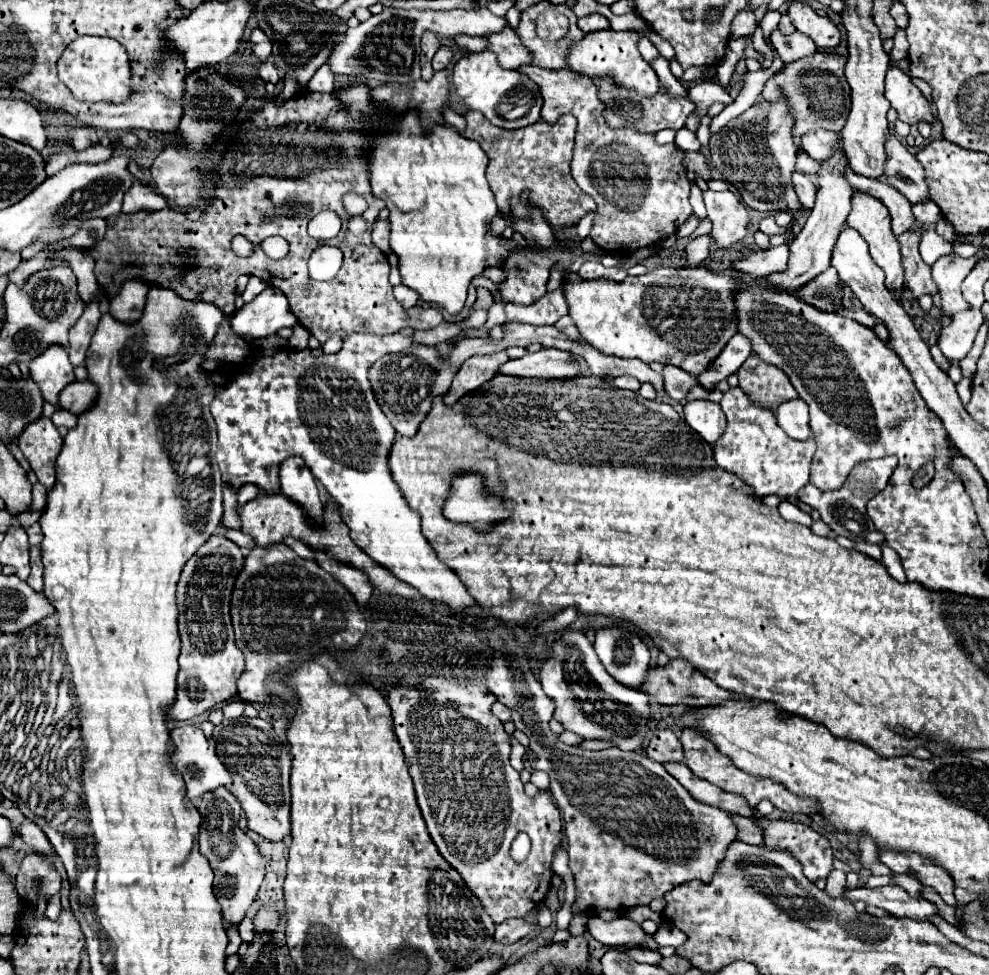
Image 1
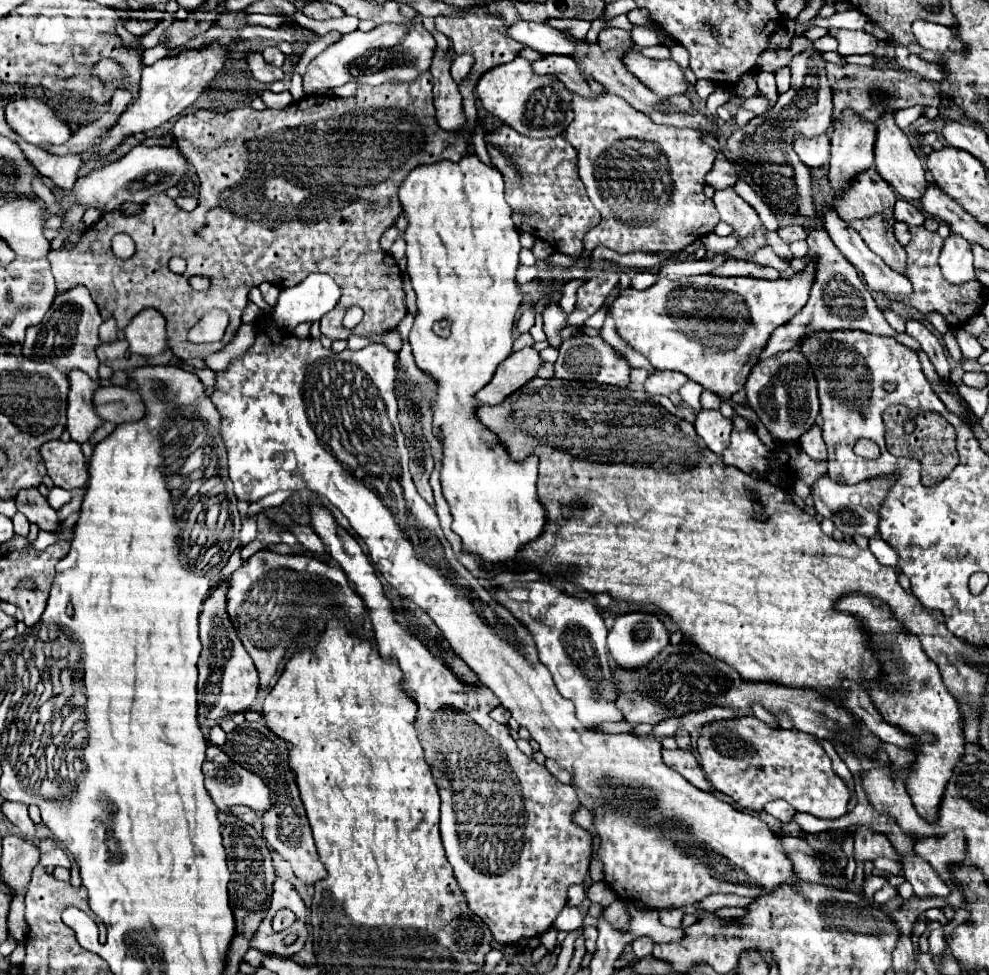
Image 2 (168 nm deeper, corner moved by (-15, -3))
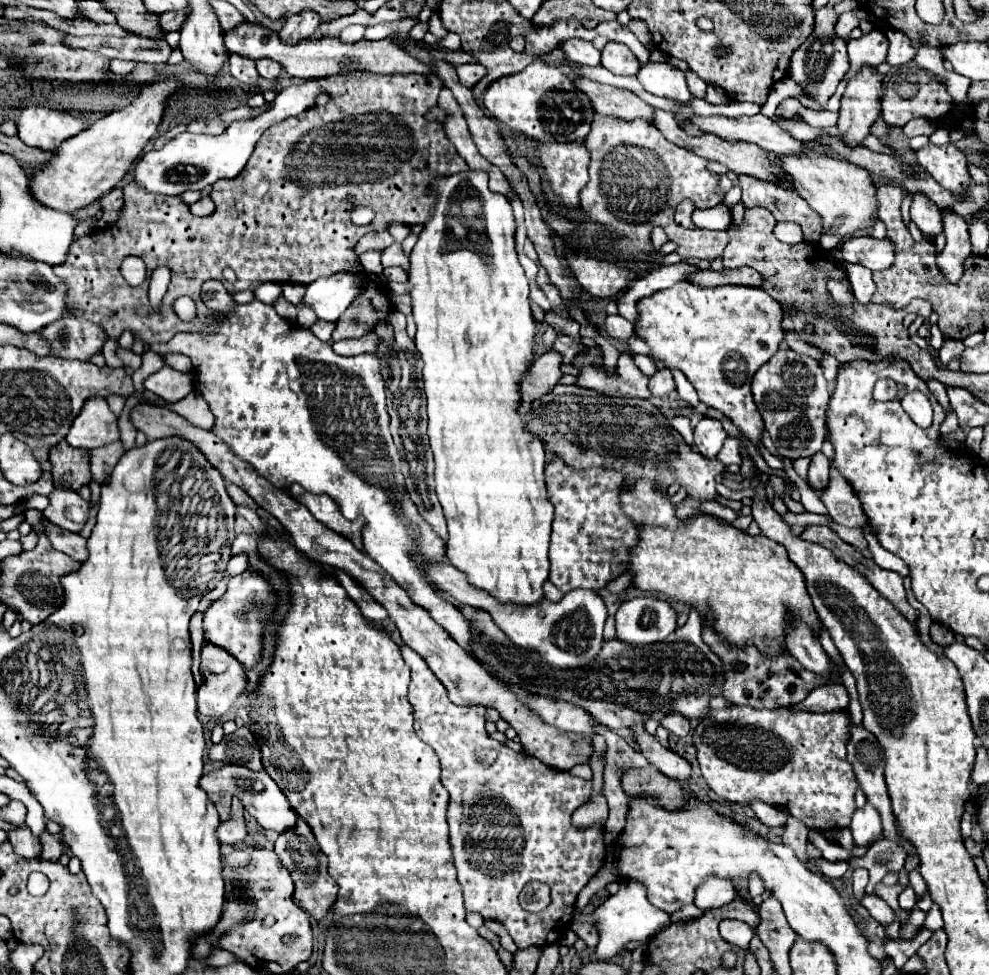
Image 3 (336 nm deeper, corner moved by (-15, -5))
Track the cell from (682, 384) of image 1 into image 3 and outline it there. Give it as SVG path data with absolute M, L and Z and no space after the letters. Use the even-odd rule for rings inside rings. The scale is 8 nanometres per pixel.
M661 368L661 370L657 370L657 372L649 378L649 392L651 392L651 396L663 398L663 396L671 394L673 390L675 390L675 380L673 380L671 370Z

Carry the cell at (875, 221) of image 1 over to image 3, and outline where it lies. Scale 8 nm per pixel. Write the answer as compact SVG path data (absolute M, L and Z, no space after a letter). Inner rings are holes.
M809 150L795 158L789 156L783 166L787 172L791 172L801 198L805 198L807 204L823 218L823 234L819 238L819 246L823 250L835 248L837 240L851 232L871 230L875 226L879 210L877 188L865 168Z

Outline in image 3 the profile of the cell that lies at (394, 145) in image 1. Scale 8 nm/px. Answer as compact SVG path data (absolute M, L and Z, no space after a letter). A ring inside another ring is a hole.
M467 170L467 172L459 172L453 176L437 176L431 180L429 184L429 194L435 196L435 212L429 218L429 222L423 226L419 240L415 244L415 248L411 250L411 270L409 270L409 294L411 294L411 302L413 302L413 318L417 324L417 336L415 336L415 344L417 344L417 352L421 354L423 360L423 390L427 396L427 416L429 416L429 428L427 428L427 436L429 436L429 444L435 456L435 482L437 482L437 498L443 506L445 518L447 518L447 526L449 526L449 540L447 540L447 558L449 562L459 568L461 572L465 572L469 576L469 582L475 588L483 588L491 594L495 594L501 602L515 602L515 604L533 604L537 600L543 598L543 582L549 576L549 534L551 534L551 522L553 522L553 506L547 500L547 492L545 492L545 448L541 444L541 440L537 436L531 436L523 430L523 420L517 414L517 402L519 402L519 390L517 390L517 382L521 378L521 374L527 370L529 362L533 360L533 346L535 346L535 320L531 314L531 306L529 306L529 284L527 278L523 274L523 268L517 260L517 252L515 252L515 220L513 220L513 208L509 204L509 200L499 194L499 192L491 192L487 186L487 174L483 170ZM447 238L487 238L489 242L489 250L487 252L475 252L471 248L445 248Z

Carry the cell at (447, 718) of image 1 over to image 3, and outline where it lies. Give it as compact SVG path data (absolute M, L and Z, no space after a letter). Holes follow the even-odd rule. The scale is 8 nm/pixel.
M399 644L399 650L405 658L405 664L411 668L411 684L409 684L409 702L415 710L415 730L417 736L429 744L441 760L441 782L447 788L451 800L447 806L447 822L449 822L449 844L455 858L457 880L463 888L463 900L467 912L477 912L485 922L499 922L515 940L517 948L527 946L545 946L557 942L563 930L571 924L575 900L581 888L593 878L603 856L603 828L593 826L593 830L601 832L601 836L587 836L585 830L577 830L571 826L571 814L581 804L585 804L591 796L591 780L575 778L569 772L559 772L541 760L519 754L509 746L493 740L485 730L485 708L483 706L455 706L449 700L447 688L441 680L431 672L427 662L411 650L407 644ZM477 750L495 750L497 760L489 766L479 762ZM531 880L539 880L549 884L551 888L551 904L541 912L525 912L519 902L519 890Z

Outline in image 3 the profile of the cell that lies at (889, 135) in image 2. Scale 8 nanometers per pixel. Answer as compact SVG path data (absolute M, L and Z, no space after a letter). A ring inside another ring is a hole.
M923 192L909 194L911 198L911 220L919 226L919 230L929 238L943 232L941 212L935 202L931 202Z

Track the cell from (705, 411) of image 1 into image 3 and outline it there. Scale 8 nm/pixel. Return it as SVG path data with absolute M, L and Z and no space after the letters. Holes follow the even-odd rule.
M703 416L695 426L695 448L705 458L715 458L725 438L727 438L727 432L723 430L721 422L715 418Z

